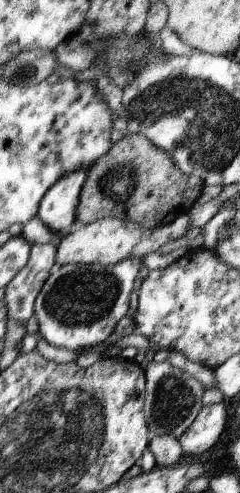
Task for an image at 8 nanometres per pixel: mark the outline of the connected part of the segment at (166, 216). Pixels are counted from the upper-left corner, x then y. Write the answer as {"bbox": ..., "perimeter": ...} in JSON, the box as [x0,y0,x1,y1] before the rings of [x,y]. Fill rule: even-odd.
{"bbox":[76,133,205,229],"perimeter":[[[127,133],[120,141],[113,144],[104,156],[100,156],[87,171],[87,183],[79,198],[76,220],[80,220],[83,225],[86,225],[105,217],[120,216],[140,224],[145,229],[160,228],[164,224],[174,222],[178,216],[190,212],[205,186],[200,178],[183,173],[176,163],[176,157],[152,146],[144,134]]]}

